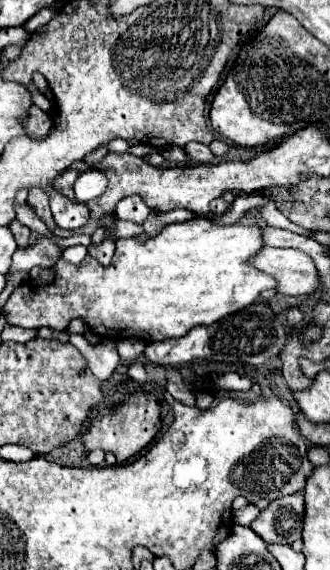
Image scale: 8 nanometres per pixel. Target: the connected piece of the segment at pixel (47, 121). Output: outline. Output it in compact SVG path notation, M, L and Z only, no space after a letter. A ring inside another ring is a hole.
M33 105L31 117L27 119L27 135L33 137L33 139L45 139L45 137L51 133L53 125L55 125L55 123L53 123L51 115Z

